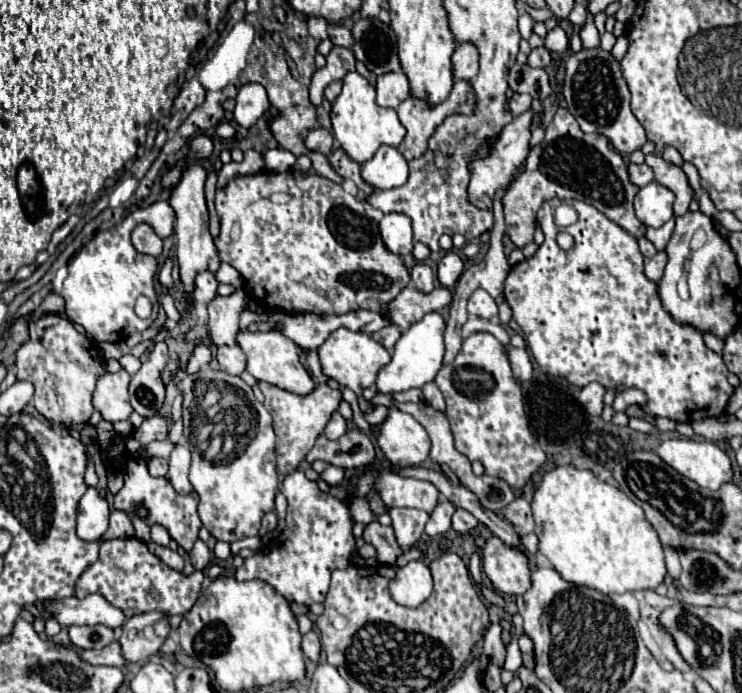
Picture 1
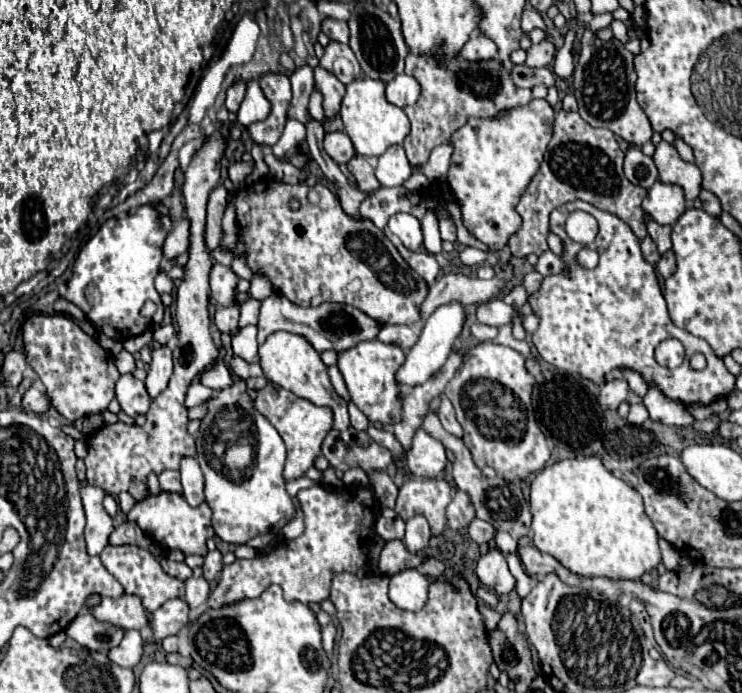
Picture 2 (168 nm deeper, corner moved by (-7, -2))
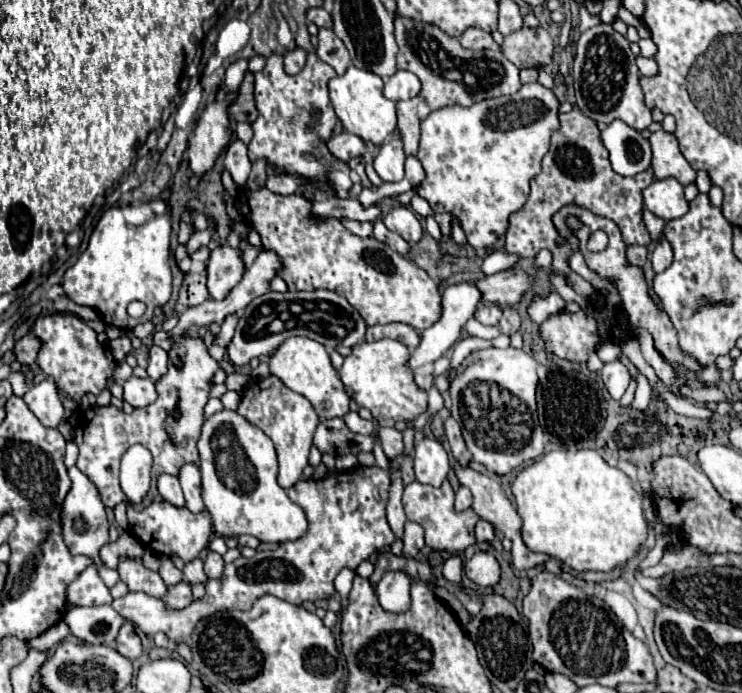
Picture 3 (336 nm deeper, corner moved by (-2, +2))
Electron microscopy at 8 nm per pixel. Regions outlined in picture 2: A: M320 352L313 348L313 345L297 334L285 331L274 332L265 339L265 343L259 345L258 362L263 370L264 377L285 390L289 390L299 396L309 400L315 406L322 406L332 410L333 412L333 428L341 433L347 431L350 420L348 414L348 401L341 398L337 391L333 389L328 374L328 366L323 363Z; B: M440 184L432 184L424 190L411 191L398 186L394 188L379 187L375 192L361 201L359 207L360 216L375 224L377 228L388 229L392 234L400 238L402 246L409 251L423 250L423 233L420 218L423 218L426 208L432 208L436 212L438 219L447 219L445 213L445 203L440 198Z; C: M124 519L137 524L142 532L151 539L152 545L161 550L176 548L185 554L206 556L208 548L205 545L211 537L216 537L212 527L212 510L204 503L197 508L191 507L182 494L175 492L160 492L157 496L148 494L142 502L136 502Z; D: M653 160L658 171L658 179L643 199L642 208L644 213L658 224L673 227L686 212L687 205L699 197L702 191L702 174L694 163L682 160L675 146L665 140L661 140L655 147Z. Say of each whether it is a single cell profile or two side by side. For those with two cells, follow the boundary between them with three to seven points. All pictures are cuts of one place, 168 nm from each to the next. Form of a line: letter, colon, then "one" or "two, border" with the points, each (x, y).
A: one
B: two, border (419, 219), (410, 213), (398, 212), (387, 221), (387, 227)
C: one
D: two, border (658, 179), (664, 183), (676, 183), (683, 190), (683, 196), (687, 204)

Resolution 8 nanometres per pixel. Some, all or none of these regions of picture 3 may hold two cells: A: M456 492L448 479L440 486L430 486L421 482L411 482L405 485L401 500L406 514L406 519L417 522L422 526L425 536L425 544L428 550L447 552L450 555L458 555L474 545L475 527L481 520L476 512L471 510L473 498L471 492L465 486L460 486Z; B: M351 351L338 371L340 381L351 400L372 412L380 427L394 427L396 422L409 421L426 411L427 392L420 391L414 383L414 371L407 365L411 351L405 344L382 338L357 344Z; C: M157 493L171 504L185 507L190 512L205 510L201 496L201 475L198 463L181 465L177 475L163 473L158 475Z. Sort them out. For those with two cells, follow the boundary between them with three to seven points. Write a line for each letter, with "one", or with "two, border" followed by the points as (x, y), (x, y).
A: two, border (455, 492), (452, 508), (456, 512), (470, 509)
B: one
C: two, border (177, 475), (182, 491), (185, 506)

